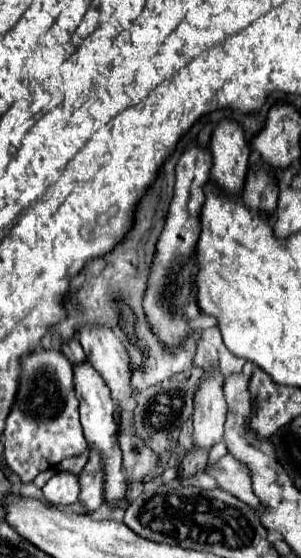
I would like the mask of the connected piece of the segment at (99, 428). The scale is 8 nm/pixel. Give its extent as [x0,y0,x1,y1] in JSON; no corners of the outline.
[73,361,127,509]

